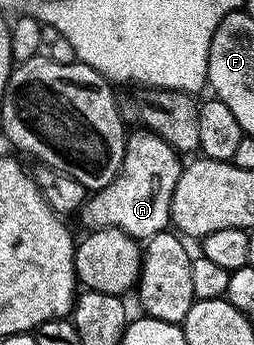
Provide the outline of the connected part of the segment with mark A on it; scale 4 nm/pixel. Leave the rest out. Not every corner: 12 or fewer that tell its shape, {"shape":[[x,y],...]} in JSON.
{"shape":[[128,133],[116,178],[81,207],[86,229],[144,242],[170,227],[183,160]]}

